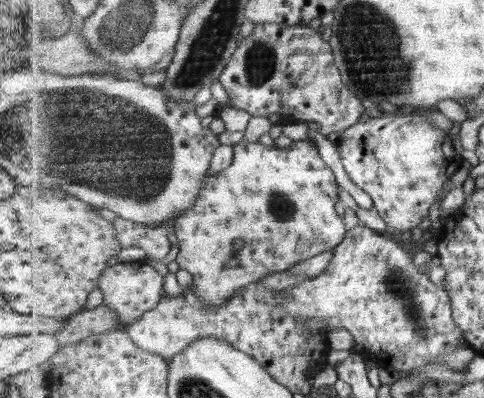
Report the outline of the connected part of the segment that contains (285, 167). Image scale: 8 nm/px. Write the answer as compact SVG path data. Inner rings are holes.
M243 138L234 147L234 159L231 167L226 168L223 172L207 177L204 182L204 188L201 190L200 196L197 198L195 206L187 209L183 214L176 219L175 228L173 229L179 245L179 252L176 257L176 262L179 268L187 270L193 276L193 290L195 296L201 298L201 302L209 308L217 308L223 306L227 300L231 300L235 293L244 286L257 283L263 278L274 272L281 272L282 270L290 270L295 265L300 264L305 260L316 257L318 254L333 251L343 239L345 239L345 222L339 219L339 214L335 210L335 206L340 203L339 198L339 182L335 176L335 172L331 170L331 166L327 166L323 162L324 158L321 156L320 148L313 141L299 141L293 142L289 148L278 148L276 146L265 146L260 143L249 142ZM231 260L237 260L238 264L244 268L244 274L240 276L227 276L225 274L225 264L229 264Z

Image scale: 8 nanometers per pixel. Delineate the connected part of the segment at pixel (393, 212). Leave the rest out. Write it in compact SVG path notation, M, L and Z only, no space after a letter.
M397 112L394 114L387 114L387 116L382 115L380 117L373 117L369 119L369 121L358 122L354 124L349 129L343 131L343 135L341 138L341 145L339 146L341 162L343 162L343 167L347 170L347 174L351 178L352 182L360 186L362 190L365 190L371 199L373 200L373 204L375 204L376 209L380 213L380 215L385 219L387 225L392 227L396 233L400 233L403 231L411 231L416 226L419 226L421 222L423 222L423 218L429 216L429 210L431 210L431 206L437 203L437 200L441 200L441 197L446 194L446 191L450 185L450 178L453 178L454 168L456 165L461 164L463 161L462 158L457 153L457 150L453 149L453 138L449 138L449 134L445 130L440 130L439 128L435 128L435 126L431 126L431 120L425 118L423 115L417 115L414 112L407 112L405 114L400 114L399 116L395 116L398 114Z

